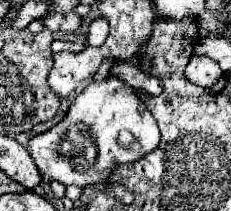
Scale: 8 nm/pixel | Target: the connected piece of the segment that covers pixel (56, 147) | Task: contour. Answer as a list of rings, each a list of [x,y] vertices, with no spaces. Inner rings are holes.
[[[111,74],[103,82],[89,82],[57,126],[29,140],[29,152],[37,168],[51,180],[59,180],[65,186],[91,186],[105,182],[121,164],[141,160],[157,144],[159,128],[141,102],[139,90]]]

